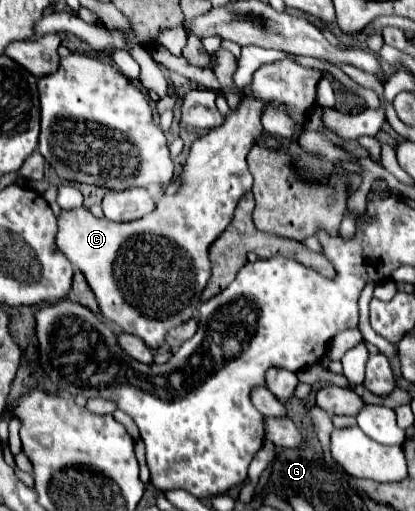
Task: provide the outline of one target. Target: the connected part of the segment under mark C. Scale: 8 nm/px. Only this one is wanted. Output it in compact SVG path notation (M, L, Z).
M277 61L271 65L259 67L255 71L255 81L251 83L251 89L245 89L249 97L241 101L239 109L229 113L221 127L207 131L193 143L181 173L183 187L179 189L179 193L173 197L163 197L157 203L155 211L149 213L147 217L141 217L129 223L113 223L109 219L97 219L85 207L61 211L57 215L59 227L57 227L55 243L59 251L73 263L73 267L77 267L85 275L107 321L117 323L125 333L141 337L145 345L151 345L151 349L157 351L163 347L165 335L171 327L177 327L195 315L197 305L201 303L201 293L211 277L209 247L231 223L239 197L251 191L251 185L253 185L245 157L251 145L255 145L255 141L261 139L263 103L287 105L291 111L291 117L301 121L303 115L315 104L313 95L323 75L324 72L321 70L304 67L293 61Z

